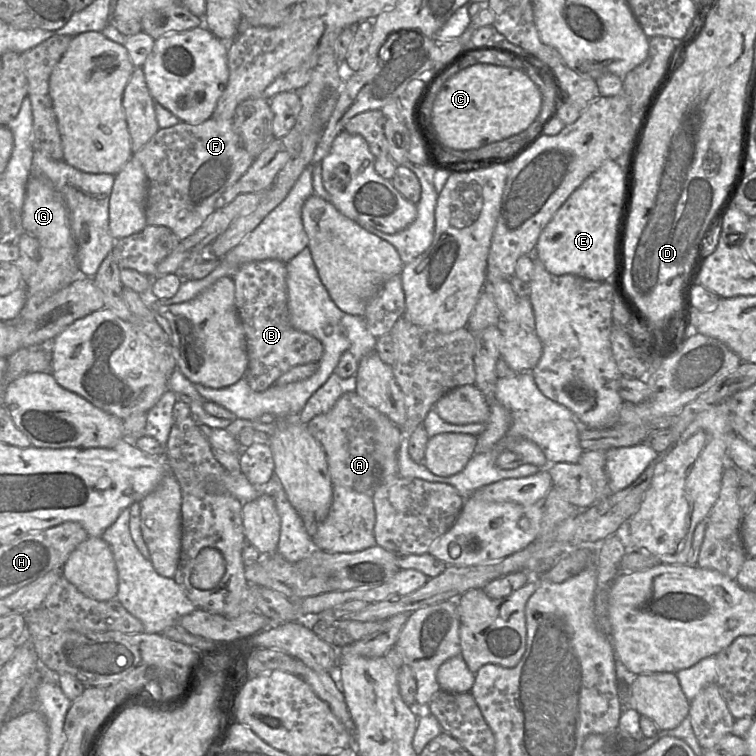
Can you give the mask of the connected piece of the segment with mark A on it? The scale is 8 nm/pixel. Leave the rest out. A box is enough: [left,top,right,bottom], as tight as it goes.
[307,391,402,494]

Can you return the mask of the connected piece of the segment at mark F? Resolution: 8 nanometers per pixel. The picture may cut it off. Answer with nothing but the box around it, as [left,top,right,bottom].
[133,117,254,240]

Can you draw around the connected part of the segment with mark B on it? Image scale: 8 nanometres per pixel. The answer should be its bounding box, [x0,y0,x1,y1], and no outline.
[232,259,321,391]

